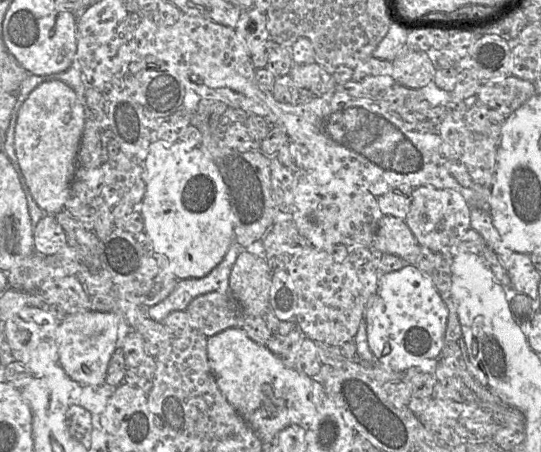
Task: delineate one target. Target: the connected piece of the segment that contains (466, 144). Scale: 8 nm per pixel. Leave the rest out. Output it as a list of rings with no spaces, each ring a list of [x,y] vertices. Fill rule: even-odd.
[[[449,109],[440,124],[439,135],[452,147],[459,160],[466,166],[473,181],[484,187],[491,187],[497,162],[498,141],[472,132],[465,125],[463,118],[454,115]]]

